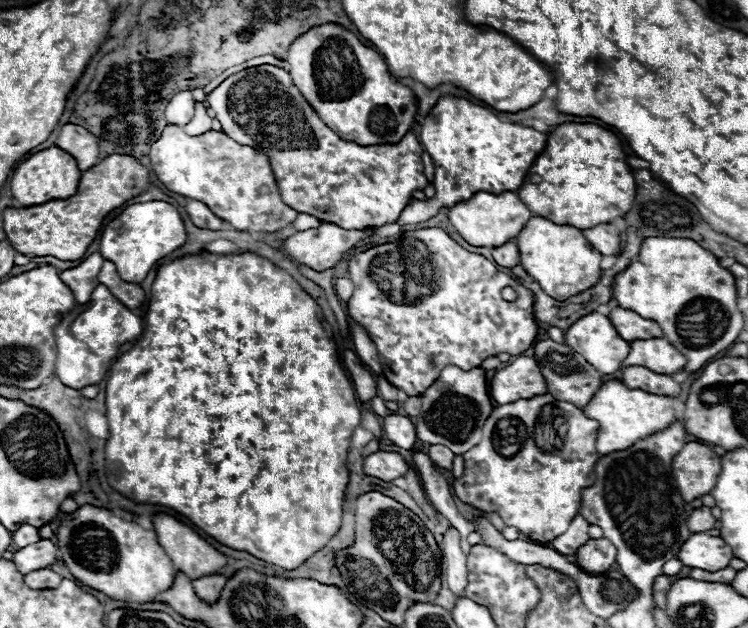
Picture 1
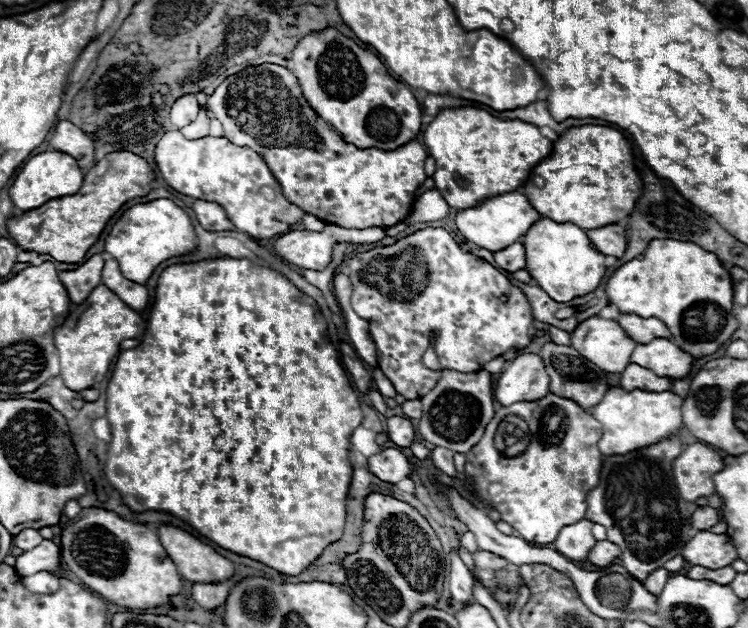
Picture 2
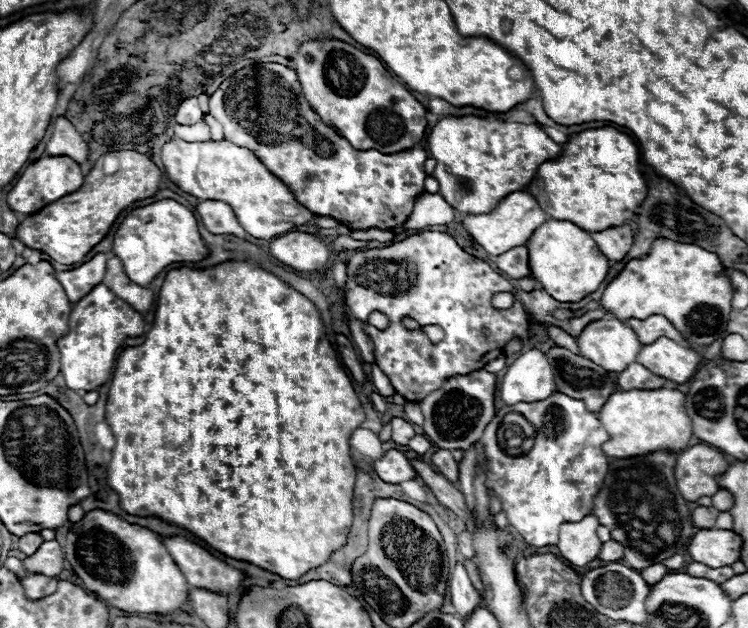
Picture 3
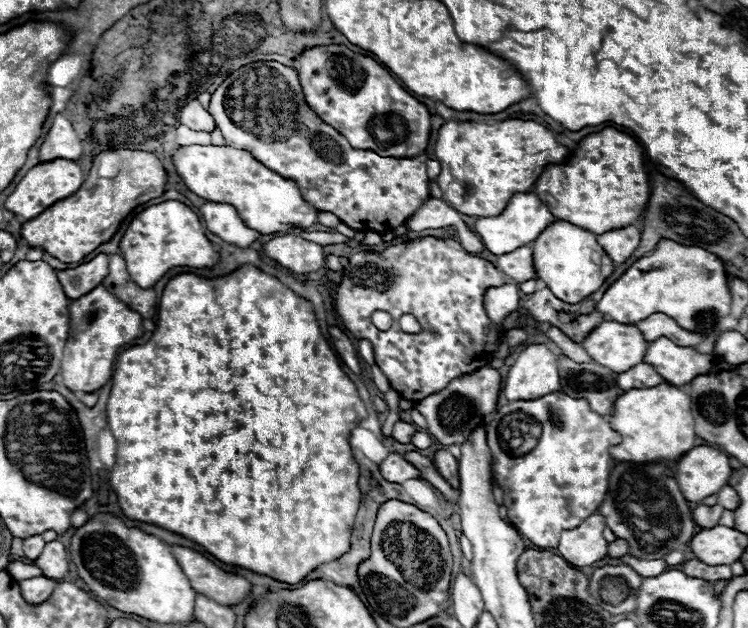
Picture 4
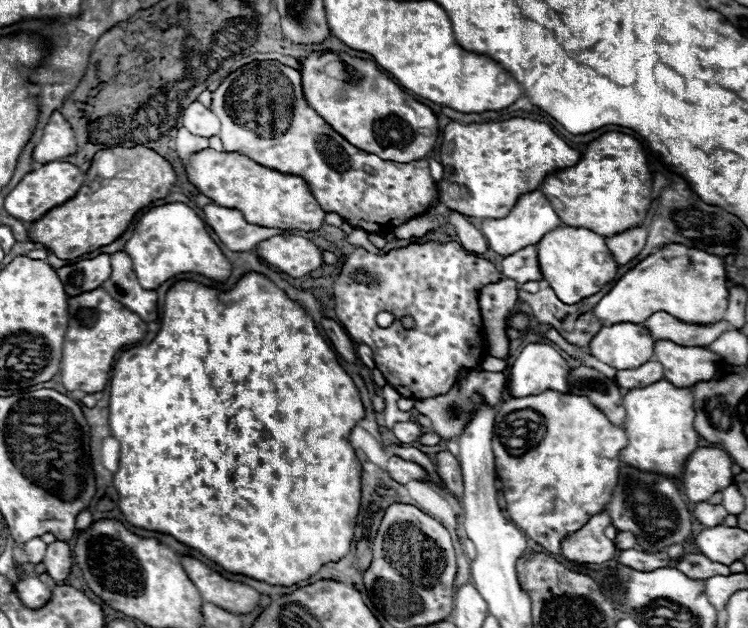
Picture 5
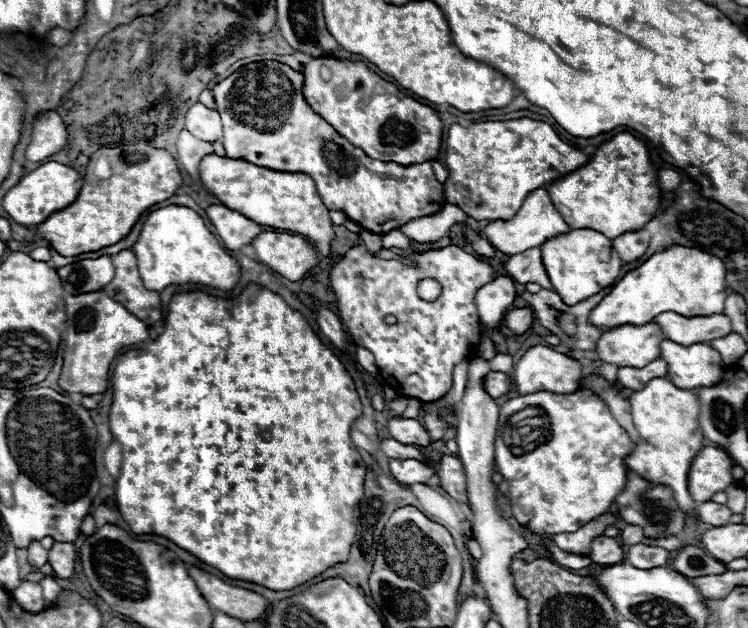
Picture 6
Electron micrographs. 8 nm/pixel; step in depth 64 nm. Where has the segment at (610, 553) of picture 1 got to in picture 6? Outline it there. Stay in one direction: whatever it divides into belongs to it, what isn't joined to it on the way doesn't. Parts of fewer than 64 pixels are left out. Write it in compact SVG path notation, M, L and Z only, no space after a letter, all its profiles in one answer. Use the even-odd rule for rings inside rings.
M618 526L620 528L620 532L622 532L622 536L620 536L620 540L622 540L622 546L634 546L634 544L640 544L642 542L642 532L640 532L640 528L636 528L636 526L624 526L624 530L622 530L622 526Z

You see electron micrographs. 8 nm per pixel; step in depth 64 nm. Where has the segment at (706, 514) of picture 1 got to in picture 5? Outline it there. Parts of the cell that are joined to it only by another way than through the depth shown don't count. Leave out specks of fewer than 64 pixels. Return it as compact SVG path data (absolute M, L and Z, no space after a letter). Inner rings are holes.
M698 502L696 508L694 508L694 518L704 524L706 528L712 528L712 526L718 526L722 524L722 520L726 518L726 508L722 504L708 504L708 502Z

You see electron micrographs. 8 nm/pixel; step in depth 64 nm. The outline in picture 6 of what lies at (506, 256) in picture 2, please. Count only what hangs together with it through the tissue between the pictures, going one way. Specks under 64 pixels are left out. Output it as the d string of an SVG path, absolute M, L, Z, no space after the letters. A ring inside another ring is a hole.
M528 248L528 250L520 252L520 254L510 256L508 262L504 264L504 270L518 284L536 282L546 290L554 290L550 280L548 280L548 274L544 270L544 264L542 264L540 248Z

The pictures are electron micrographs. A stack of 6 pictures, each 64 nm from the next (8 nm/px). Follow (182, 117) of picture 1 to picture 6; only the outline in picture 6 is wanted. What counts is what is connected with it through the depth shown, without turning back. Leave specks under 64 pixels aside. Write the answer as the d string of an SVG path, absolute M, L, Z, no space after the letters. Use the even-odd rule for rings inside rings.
M196 102L192 108L188 108L184 124L186 124L186 130L192 132L200 140L214 142L214 140L222 138L222 122L220 122L218 112L206 108L200 102Z

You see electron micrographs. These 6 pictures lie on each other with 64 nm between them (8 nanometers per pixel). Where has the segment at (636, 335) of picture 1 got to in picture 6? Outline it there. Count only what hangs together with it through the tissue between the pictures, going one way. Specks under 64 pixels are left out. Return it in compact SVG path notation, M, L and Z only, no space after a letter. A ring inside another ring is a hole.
M662 312L652 322L660 326L664 338L682 346L690 346L698 342L712 342L732 332L730 320L724 314L684 318L674 312Z

